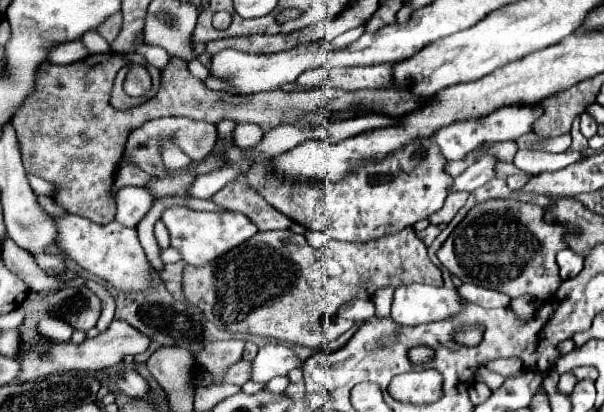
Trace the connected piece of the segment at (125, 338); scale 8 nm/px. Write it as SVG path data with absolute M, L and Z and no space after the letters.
M112 321L112 325L104 333L100 333L94 339L86 339L82 345L74 345L74 343L54 345L38 337L36 331L22 331L22 347L20 347L20 355L16 357L22 363L22 371L18 379L34 381L50 373L64 373L64 371L74 371L74 369L84 369L84 371L106 369L106 367L120 363L126 355L144 353L148 345L150 345L150 339L146 335L140 335L140 331L132 329L130 323L124 323L124 321Z

